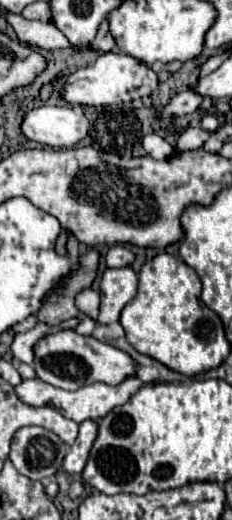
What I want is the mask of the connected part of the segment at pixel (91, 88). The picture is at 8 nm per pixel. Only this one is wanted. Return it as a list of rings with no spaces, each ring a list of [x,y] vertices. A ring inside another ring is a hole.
[[[109,50],[99,54],[93,64],[69,74],[61,94],[67,102],[73,102],[73,104],[107,106],[107,104],[119,104],[119,102],[131,102],[131,100],[143,98],[151,94],[157,88],[157,84],[159,84],[159,78],[151,66],[147,66],[145,62],[139,62],[137,58],[121,50]]]

